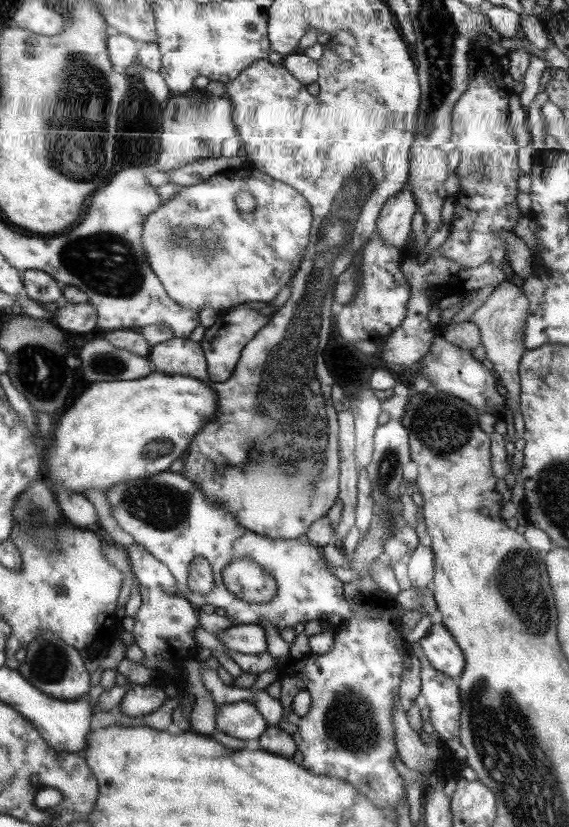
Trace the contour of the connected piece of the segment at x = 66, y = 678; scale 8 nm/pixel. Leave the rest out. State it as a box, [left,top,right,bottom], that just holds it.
[17,631,91,701]

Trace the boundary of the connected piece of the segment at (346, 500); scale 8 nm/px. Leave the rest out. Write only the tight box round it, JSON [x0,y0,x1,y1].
[335,410,357,543]

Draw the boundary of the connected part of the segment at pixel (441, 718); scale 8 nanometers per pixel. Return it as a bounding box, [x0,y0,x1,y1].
[421,664,461,743]

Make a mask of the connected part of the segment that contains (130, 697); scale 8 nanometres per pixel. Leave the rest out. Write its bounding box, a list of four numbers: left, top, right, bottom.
[120,684,169,718]

